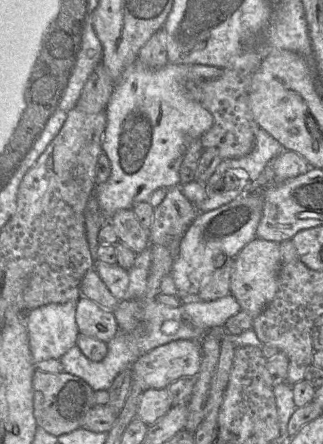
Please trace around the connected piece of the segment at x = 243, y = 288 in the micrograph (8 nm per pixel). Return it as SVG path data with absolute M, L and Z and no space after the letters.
M256 237L235 257L230 278L230 294L235 297L241 309L248 312L253 318L259 315L275 297L280 264L280 243Z

